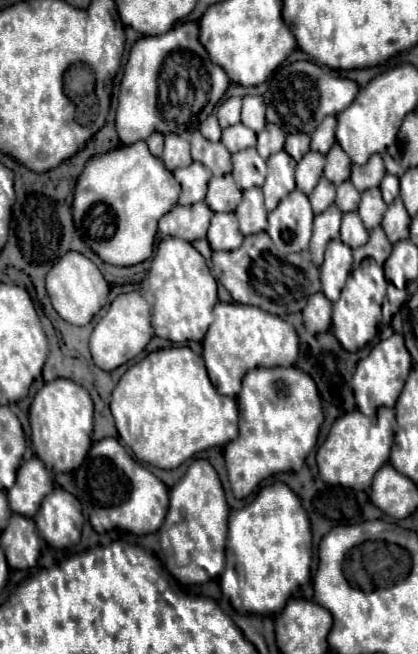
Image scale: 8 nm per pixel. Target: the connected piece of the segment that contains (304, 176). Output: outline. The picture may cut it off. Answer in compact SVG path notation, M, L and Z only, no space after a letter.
M309 151L307 155L303 155L303 159L297 163L297 171L295 171L297 189L303 191L305 195L309 195L313 191L313 187L317 185L319 177L323 175L323 169L325 169L325 155L321 155L317 151Z

